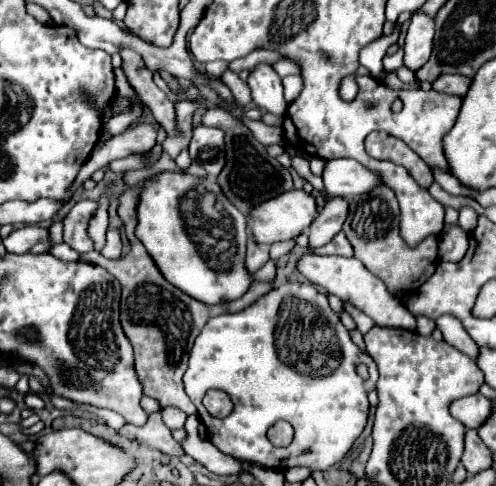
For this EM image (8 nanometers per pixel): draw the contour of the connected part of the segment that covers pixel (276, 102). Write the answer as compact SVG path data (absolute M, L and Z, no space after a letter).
M260 64L250 72L248 86L252 90L252 102L276 116L284 116L288 102L282 96L282 80L268 64Z

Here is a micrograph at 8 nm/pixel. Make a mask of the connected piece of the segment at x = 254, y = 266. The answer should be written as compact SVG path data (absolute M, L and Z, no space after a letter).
M248 236L248 254L246 254L246 268L248 268L248 272L254 274L268 260L270 260L268 248L262 248L258 242L254 242L252 236Z

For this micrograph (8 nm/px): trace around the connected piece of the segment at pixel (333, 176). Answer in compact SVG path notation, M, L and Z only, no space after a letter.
M328 160L324 166L324 188L330 196L354 198L382 186L378 172L362 166L356 160Z

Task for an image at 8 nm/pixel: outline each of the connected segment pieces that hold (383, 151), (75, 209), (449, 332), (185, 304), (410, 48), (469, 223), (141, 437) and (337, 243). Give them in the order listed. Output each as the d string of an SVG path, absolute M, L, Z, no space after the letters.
M372 132L366 138L366 152L376 160L390 160L404 166L422 188L430 188L434 184L434 174L420 156L416 156L416 152L412 152L402 140L386 132Z
M80 200L72 206L72 210L66 214L64 222L64 242L74 248L78 254L94 250L94 242L88 236L88 222L92 214L96 212L98 202L96 200Z
M440 316L440 318L436 320L436 326L440 328L444 340L446 340L450 346L454 346L456 350L464 352L464 354L470 356L474 362L478 360L478 352L480 352L480 350L478 350L478 346L470 340L470 336L468 336L466 330L462 328L460 320L454 320L454 316Z
M128 190L124 192L120 200L118 214L124 222L124 230L130 238L132 252L128 252L124 258L118 260L108 260L106 270L114 274L120 284L122 284L122 302L120 302L120 322L134 346L134 358L136 358L136 374L144 386L144 394L156 398L162 406L176 406L184 410L186 414L196 414L196 406L190 402L188 394L184 392L182 376L188 368L188 354L192 350L194 338L198 332L202 332L204 324L220 314L234 314L242 312L246 306L256 302L268 288L262 284L250 288L250 292L244 294L244 298L238 298L228 304L218 304L218 306L208 306L200 304L198 300L192 300L172 284L160 276L160 270L156 268L154 260L148 256L146 248L140 244L140 240L134 240L134 228L138 224L136 220L136 206L138 206L138 194L140 190Z
M414 12L410 18L410 28L404 42L404 66L408 70L418 70L428 62L428 56L432 52L432 18Z
M462 208L460 210L460 220L458 224L462 226L462 230L466 230L468 234L476 228L476 222L478 222L478 214L473 208Z
M160 412L150 414L148 422L144 426L132 426L132 424L124 424L118 434L126 436L130 442L138 442L142 446L160 450L164 454L172 454L172 456L180 456L184 454L182 446L172 438L170 428L162 422Z
M338 232L328 244L314 250L316 254L338 254L338 256L352 256L352 246L348 244L344 232Z

